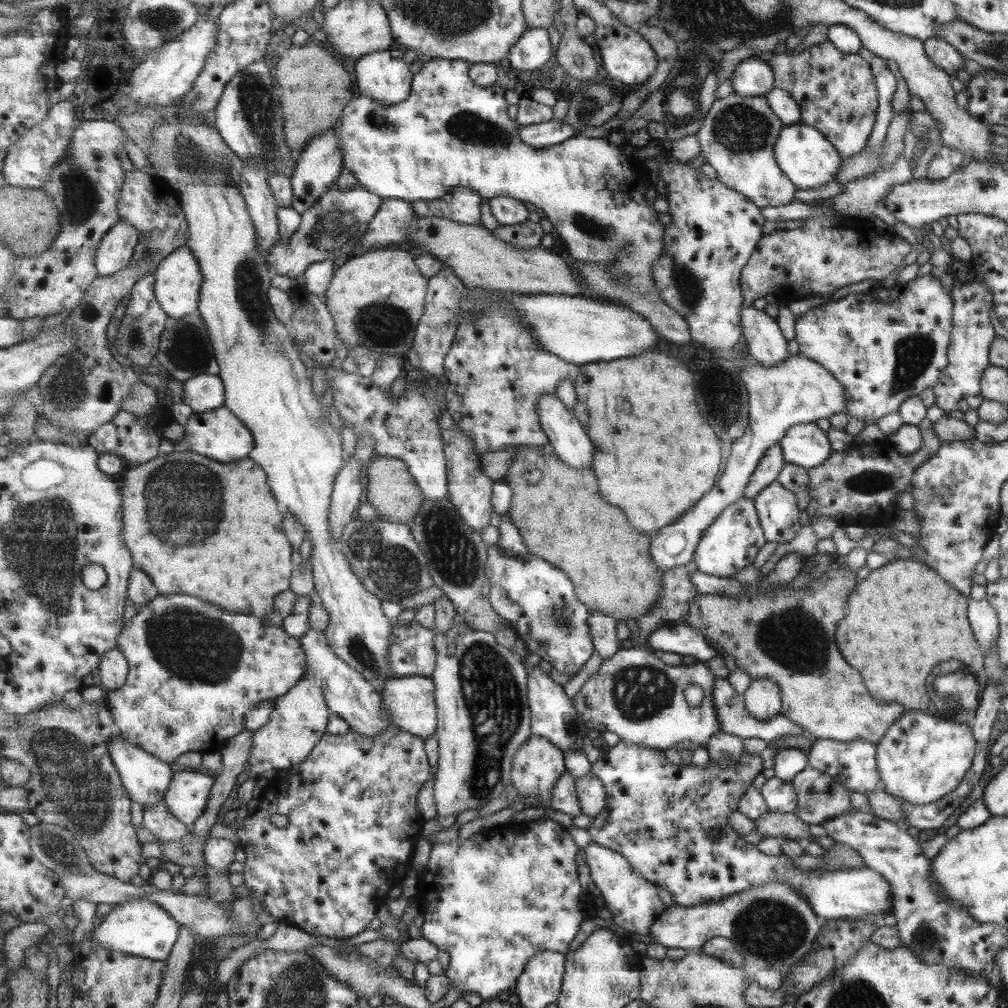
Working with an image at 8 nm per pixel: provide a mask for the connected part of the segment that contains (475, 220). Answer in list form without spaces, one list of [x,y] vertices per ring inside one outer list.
[[[464,186],[453,187],[440,202],[415,203],[415,213],[425,218],[447,218],[463,224],[481,224],[482,196],[474,189]]]

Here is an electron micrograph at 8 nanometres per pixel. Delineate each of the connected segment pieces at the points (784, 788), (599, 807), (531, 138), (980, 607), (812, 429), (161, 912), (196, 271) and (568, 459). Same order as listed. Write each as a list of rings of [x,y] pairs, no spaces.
[[[777,777],[767,779],[760,788],[768,812],[793,813],[796,808],[796,792],[790,781]]]
[[[592,772],[584,774],[576,781],[576,787],[583,814],[595,818],[601,811],[604,811],[607,793],[600,778]]]
[[[562,121],[542,122],[541,124],[530,124],[529,126],[521,125],[521,140],[527,145],[534,148],[548,148],[561,144],[577,135],[575,127]]]
[[[969,600],[969,624],[973,624],[973,632],[977,632],[976,640],[983,651],[987,652],[995,643],[999,634],[997,617],[991,605],[983,600]]]
[[[814,423],[789,427],[778,445],[785,463],[801,465],[807,470],[821,464],[831,452],[826,433]]]
[[[148,898],[129,900],[111,906],[106,919],[95,927],[92,932],[91,943],[100,944],[113,952],[124,952],[133,956],[141,956],[151,960],[165,960],[172,955],[177,944],[182,926],[162,906]]]
[[[187,245],[169,255],[158,267],[156,275],[156,297],[170,317],[181,320],[199,311],[204,276],[197,257]]]
[[[545,393],[538,400],[541,426],[547,433],[555,452],[568,465],[590,468],[594,459],[594,442],[571,409],[553,393]]]

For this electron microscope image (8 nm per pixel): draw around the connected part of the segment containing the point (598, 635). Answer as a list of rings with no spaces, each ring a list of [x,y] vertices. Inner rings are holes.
[[[599,610],[591,611],[589,618],[589,627],[594,640],[596,650],[604,659],[611,658],[616,652],[619,652],[619,638],[617,638],[617,619],[607,616]]]

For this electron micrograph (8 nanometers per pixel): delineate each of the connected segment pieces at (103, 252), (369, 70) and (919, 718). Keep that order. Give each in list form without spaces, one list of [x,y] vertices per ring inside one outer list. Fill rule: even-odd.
[[[119,221],[105,235],[99,247],[96,263],[100,276],[115,276],[125,270],[133,260],[133,252],[140,238],[140,230]]]
[[[389,49],[362,56],[355,64],[359,95],[393,106],[411,96],[415,74],[401,58],[393,58]]]
[[[907,712],[876,742],[876,769],[884,791],[909,804],[936,802],[951,792],[973,758],[975,740],[967,724],[931,718],[923,712]]]

